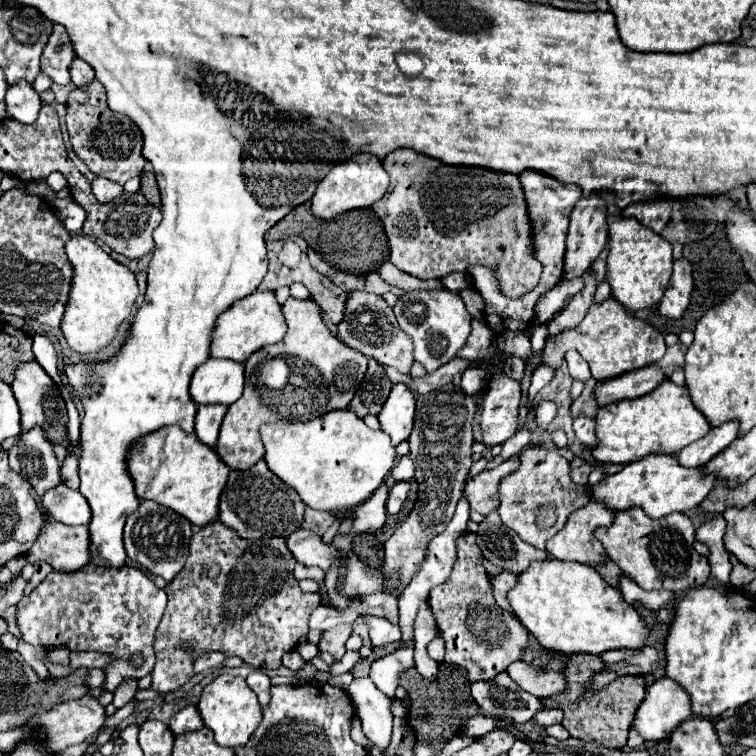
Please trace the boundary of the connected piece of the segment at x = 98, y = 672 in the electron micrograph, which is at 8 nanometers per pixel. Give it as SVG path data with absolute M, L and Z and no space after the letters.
M92 668L88 669L88 676L85 681L85 685L90 688L100 687L105 680L105 674L101 669Z

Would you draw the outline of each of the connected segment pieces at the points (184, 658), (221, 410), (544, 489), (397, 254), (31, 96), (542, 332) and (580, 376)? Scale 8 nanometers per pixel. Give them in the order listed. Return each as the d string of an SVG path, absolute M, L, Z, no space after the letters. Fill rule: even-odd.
M215 522L201 528L189 542L189 556L183 570L165 586L169 596L165 614L159 622L155 634L155 670L151 690L173 692L193 678L193 662L197 656L219 650L227 656L239 656L247 664L261 670L277 670L285 652L291 652L303 636L309 632L309 616L321 604L319 594L305 594L295 576L295 560L287 548L285 538L265 538L265 540L245 540L233 532L233 528ZM227 592L253 592L253 610L243 618L227 618L223 610L223 600Z
M201 404L197 406L197 418L195 418L195 434L201 442L215 448L219 426L223 422L223 416L227 412L225 404Z
M527 450L519 456L517 472L511 472L499 484L497 512L503 520L503 524L509 526L511 530L515 530L521 540L525 540L527 544L531 544L539 550L545 550L545 542L563 528L567 516L573 510L579 510L581 506L585 506L589 500L591 500L591 490L587 486L577 486L571 482L569 460L565 456L559 456L557 452L549 452L549 450L539 450L539 452ZM543 504L553 504L557 510L557 522L551 528L541 528L535 520L535 512Z
M399 148L383 160L385 170L391 176L389 192L373 204L373 210L381 218L387 238L389 238L389 256L391 262L421 280L445 278L455 270L467 270L477 264L499 266L499 288L507 296L521 296L529 288L537 286L541 276L541 262L535 258L533 246L533 224L521 188L519 176L511 172L495 172L489 168L471 168L471 166L447 166L437 160L431 160L423 154L417 154L411 148Z
M19 80L17 84L13 84L5 96L5 104L7 104L7 114L23 124L31 124L37 120L37 114L41 110L41 100L39 94L35 92L35 88L25 82Z
M538 324L535 326L531 335L532 354L539 352L543 348L547 334L547 325Z
M567 352L565 356L567 364L569 364L569 374L573 380L579 380L579 382L587 382L591 378L591 370L589 370L589 364L585 364L585 360L577 354L577 352Z

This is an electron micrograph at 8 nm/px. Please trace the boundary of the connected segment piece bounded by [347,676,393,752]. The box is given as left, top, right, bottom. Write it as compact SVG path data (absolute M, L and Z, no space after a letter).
M369 676L355 678L347 688L347 694L353 702L355 714L363 724L365 736L383 752L391 740L393 700L383 692L379 692L379 688L373 684Z

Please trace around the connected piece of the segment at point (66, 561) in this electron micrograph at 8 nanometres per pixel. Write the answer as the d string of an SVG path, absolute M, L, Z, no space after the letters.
M53 518L43 520L37 540L33 542L29 562L43 560L55 570L77 570L89 562L87 526L65 526Z

